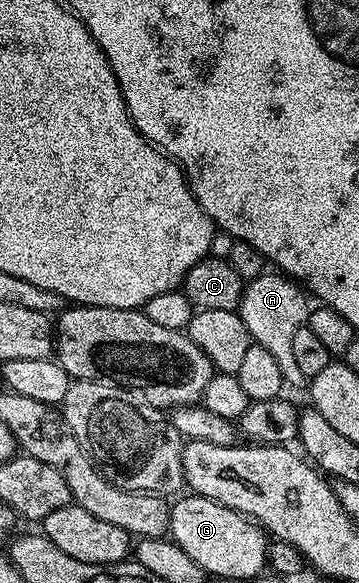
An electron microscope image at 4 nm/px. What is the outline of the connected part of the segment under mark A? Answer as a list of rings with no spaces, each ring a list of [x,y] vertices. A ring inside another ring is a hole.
[[[265,271],[250,280],[242,290],[238,303],[238,315],[247,326],[250,340],[263,345],[279,364],[280,372],[288,386],[302,387],[307,378],[299,370],[292,350],[293,336],[297,329],[308,322],[311,310],[304,290],[287,275],[277,271]]]

